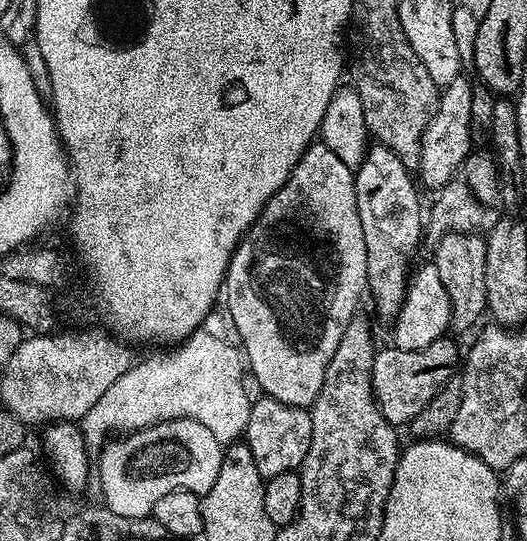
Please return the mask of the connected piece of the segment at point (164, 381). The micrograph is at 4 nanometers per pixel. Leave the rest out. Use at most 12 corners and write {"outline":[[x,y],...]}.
{"outline":[[199,328],[135,361],[80,420],[90,448],[196,420],[246,433],[248,366]]}

